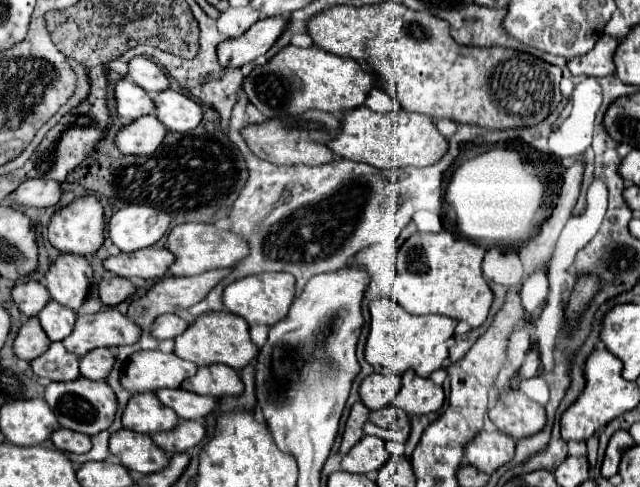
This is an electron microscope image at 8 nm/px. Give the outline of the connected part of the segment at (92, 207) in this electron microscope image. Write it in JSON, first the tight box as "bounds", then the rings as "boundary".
{"bounds":[48,195,104,257],"boundary":[[[86,195],[86,197],[72,201],[70,205],[58,209],[50,217],[48,241],[62,253],[64,251],[66,253],[78,253],[78,255],[84,255],[84,257],[96,253],[98,247],[104,241],[104,209],[102,209],[100,201],[94,195]]]}

